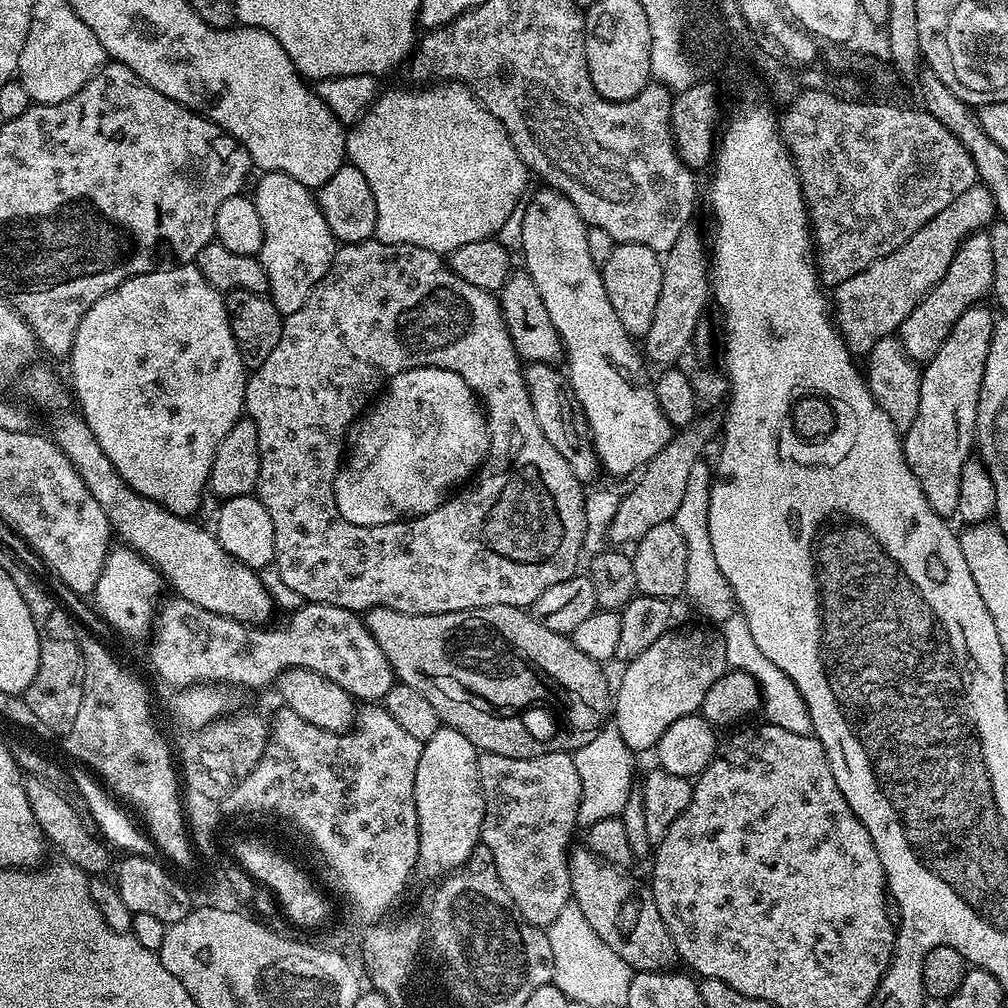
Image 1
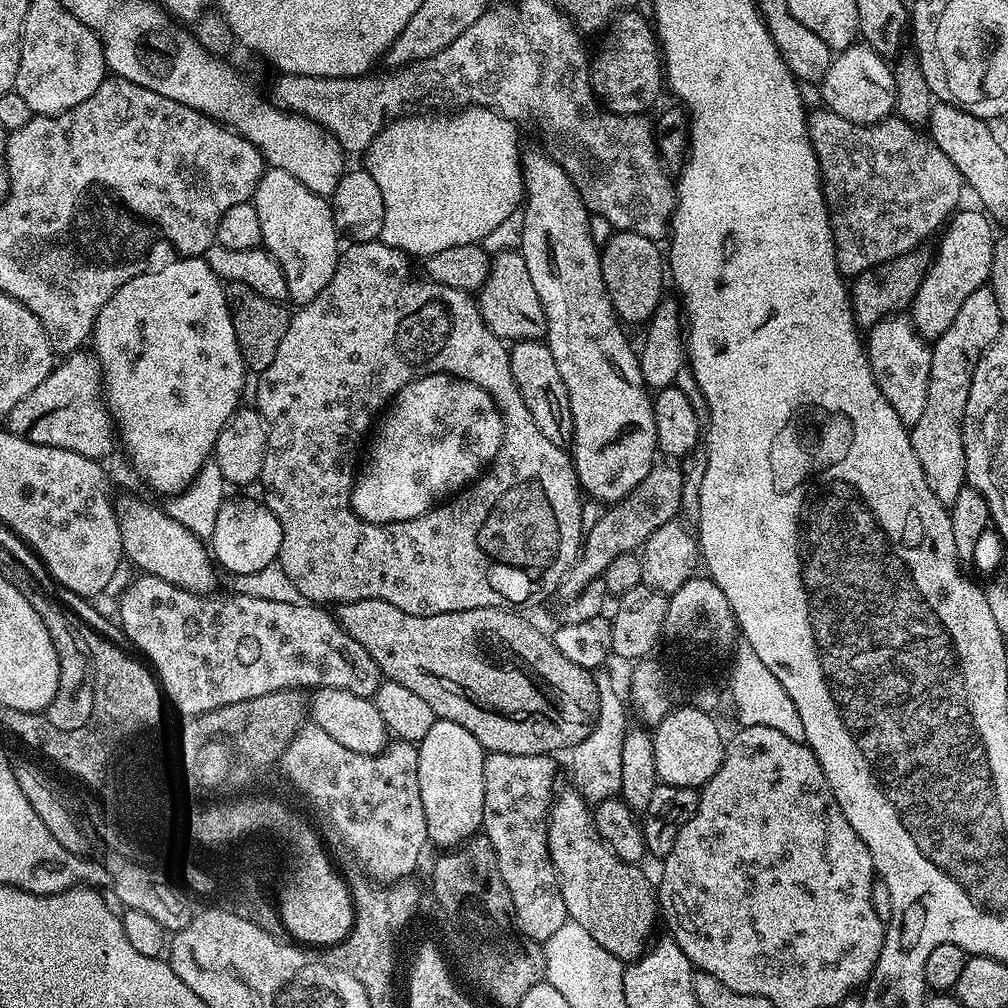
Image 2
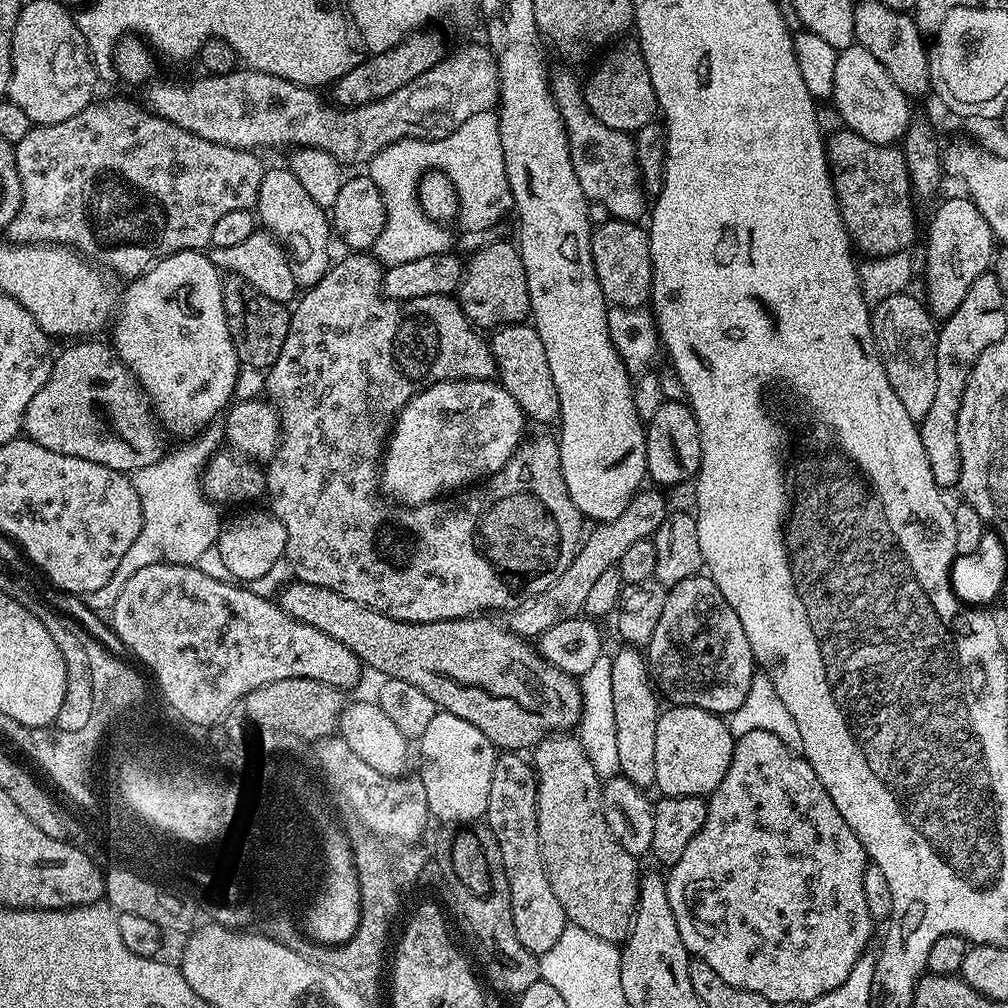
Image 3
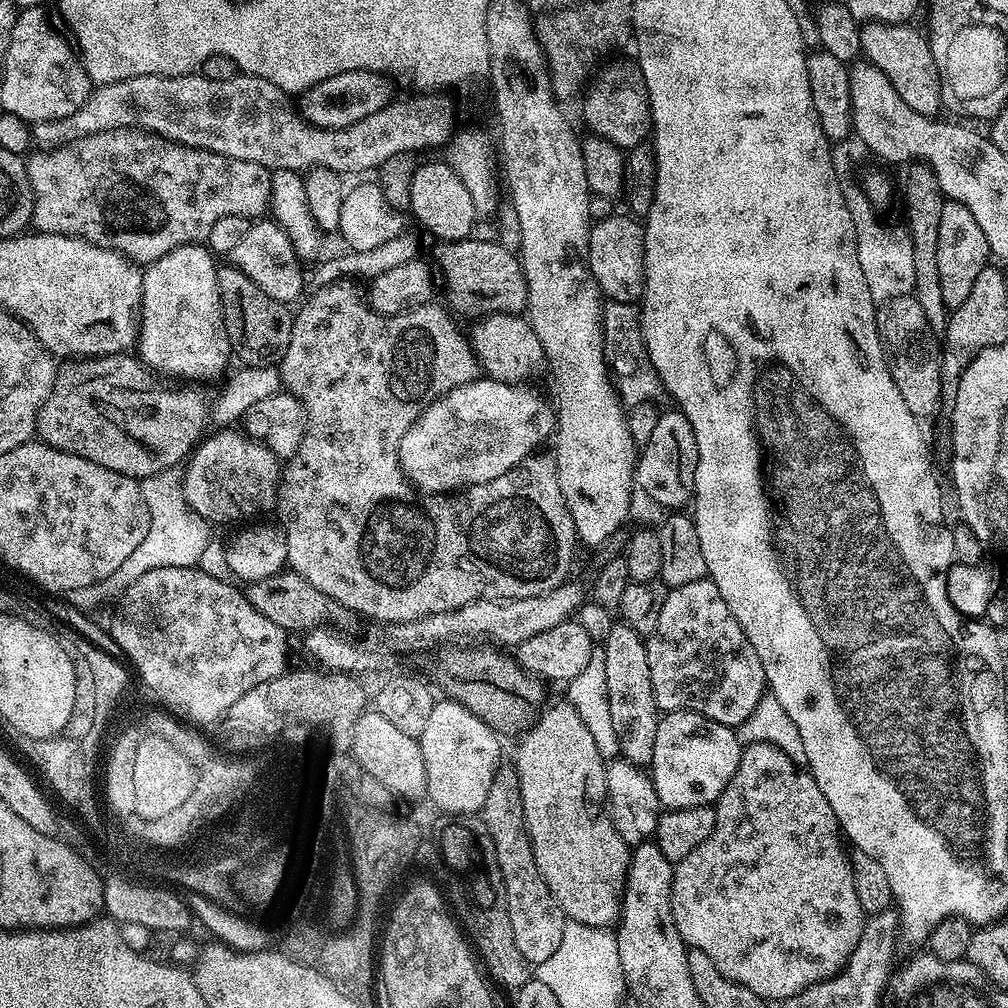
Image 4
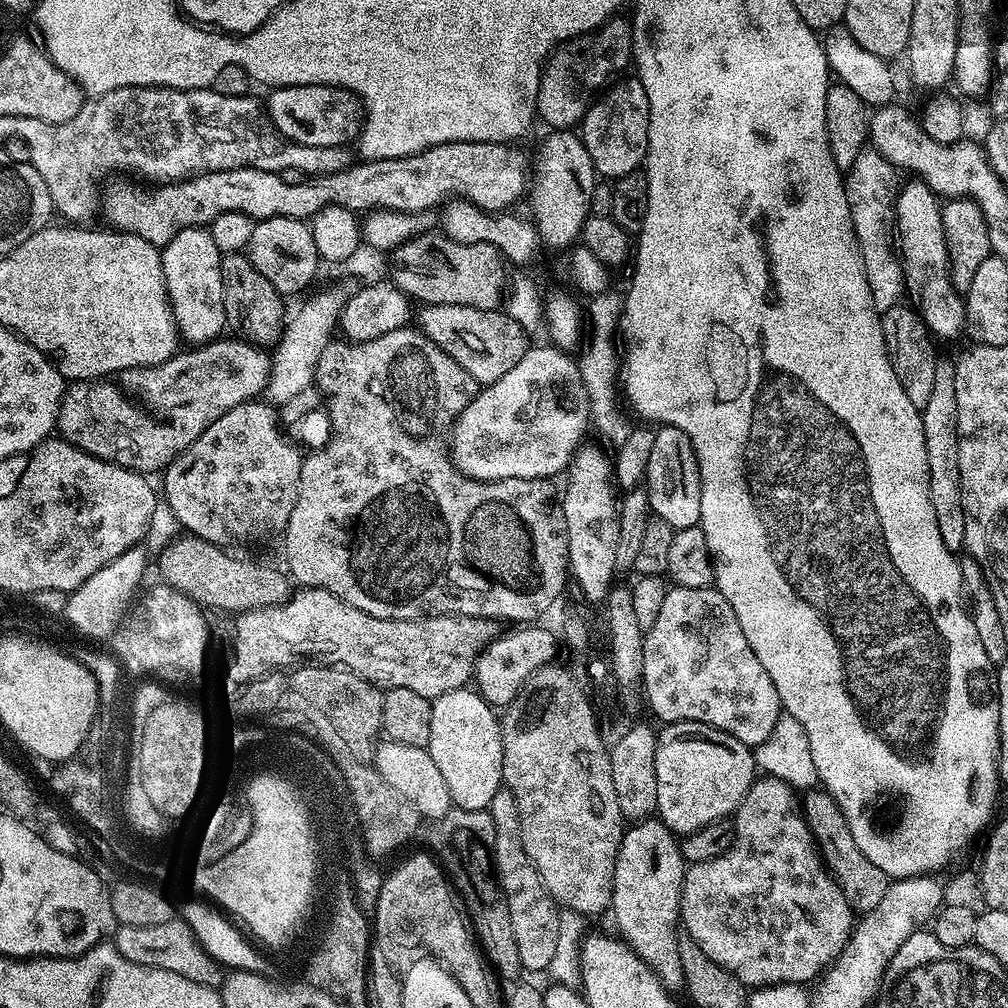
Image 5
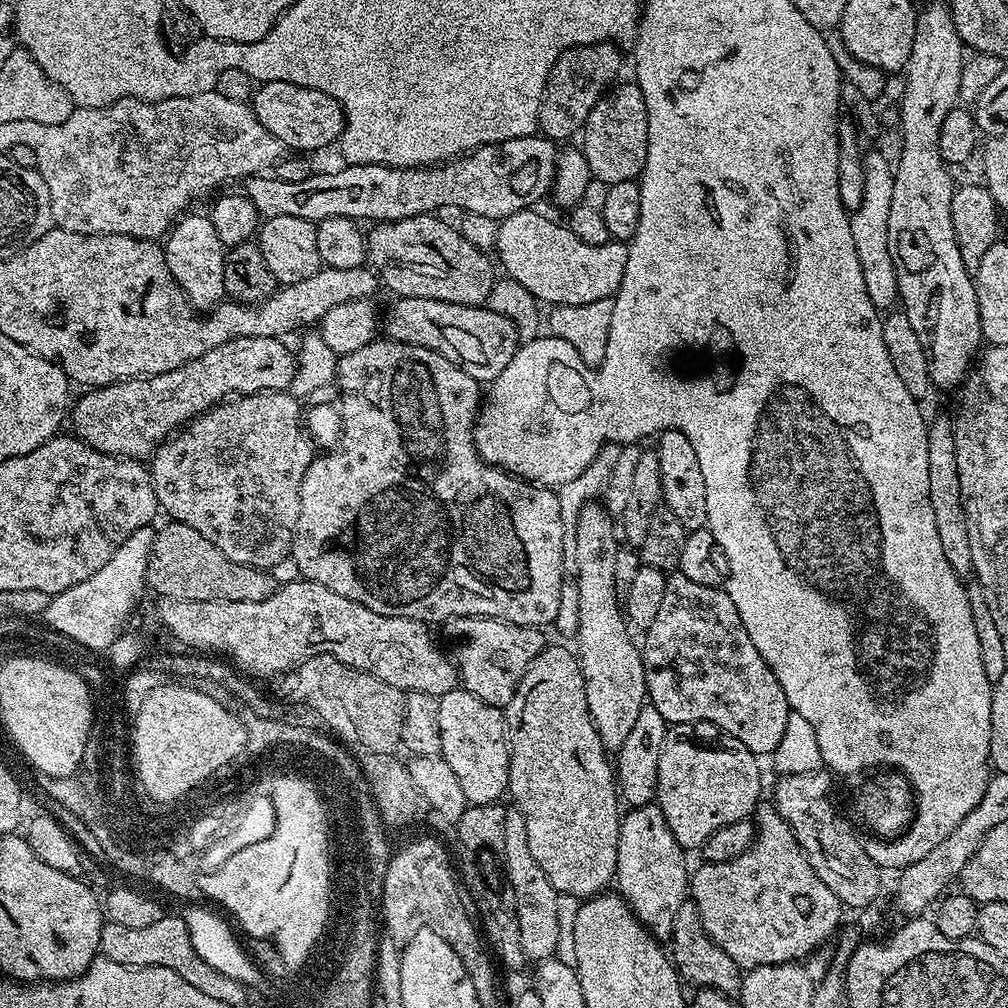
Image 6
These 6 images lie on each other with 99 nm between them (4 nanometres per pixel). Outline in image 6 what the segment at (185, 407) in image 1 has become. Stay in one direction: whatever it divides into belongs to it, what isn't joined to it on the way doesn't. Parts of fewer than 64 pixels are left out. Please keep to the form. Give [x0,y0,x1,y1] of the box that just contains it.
[163,215,226,310]

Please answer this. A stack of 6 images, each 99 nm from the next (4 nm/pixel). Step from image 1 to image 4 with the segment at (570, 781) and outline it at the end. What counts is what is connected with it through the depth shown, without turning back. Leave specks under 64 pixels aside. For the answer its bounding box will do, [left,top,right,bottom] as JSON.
[482,762,566,965]

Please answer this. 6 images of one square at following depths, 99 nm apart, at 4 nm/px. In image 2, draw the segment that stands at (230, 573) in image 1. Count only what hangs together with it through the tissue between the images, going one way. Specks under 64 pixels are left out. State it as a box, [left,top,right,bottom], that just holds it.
[114,496,214,594]

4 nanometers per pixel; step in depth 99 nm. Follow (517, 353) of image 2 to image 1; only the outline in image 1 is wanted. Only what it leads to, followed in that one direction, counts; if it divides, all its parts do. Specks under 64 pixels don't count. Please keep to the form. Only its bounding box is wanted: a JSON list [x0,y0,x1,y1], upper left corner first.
[524,363,601,482]

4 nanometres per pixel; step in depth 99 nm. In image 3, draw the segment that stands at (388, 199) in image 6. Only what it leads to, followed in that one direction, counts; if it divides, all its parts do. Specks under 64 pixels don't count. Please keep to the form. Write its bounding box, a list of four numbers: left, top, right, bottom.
[6,100,266,278]

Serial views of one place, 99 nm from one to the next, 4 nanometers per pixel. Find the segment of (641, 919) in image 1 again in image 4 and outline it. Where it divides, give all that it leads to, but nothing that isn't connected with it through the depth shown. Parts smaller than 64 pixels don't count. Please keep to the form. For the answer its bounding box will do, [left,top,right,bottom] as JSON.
[514,698,630,928]

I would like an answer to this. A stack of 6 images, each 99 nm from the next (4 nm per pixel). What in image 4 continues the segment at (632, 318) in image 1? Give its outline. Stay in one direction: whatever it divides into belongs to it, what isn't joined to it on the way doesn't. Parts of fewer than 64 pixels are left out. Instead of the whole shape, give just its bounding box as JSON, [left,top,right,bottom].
[588,214,644,304]

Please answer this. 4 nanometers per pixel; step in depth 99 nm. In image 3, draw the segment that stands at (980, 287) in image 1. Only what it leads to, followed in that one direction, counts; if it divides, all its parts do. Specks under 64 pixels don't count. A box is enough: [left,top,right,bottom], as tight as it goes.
[924,194,994,322]

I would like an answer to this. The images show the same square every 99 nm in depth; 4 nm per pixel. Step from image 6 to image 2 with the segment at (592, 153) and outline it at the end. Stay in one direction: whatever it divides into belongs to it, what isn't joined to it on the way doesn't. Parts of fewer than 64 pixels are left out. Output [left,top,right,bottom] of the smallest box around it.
[590,10,662,116]

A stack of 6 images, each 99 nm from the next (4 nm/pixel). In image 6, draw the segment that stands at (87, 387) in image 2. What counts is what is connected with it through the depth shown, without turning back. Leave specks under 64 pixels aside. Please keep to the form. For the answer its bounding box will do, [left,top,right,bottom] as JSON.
[70,336,297,461]

